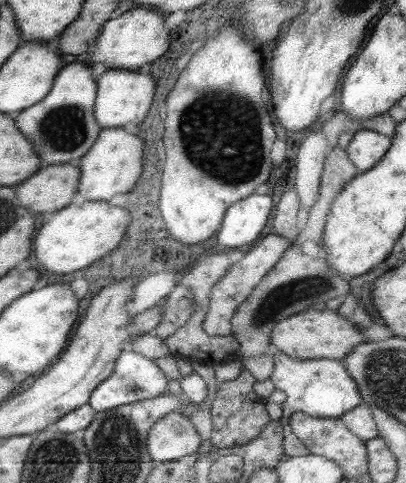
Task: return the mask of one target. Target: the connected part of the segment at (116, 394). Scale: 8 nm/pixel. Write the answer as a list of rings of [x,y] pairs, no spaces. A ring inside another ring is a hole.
[[[127,346],[116,360],[112,375],[97,385],[91,393],[89,404],[94,411],[104,412],[107,409],[117,408],[119,405],[150,399],[169,392],[166,389],[168,380],[154,359],[144,357]]]

